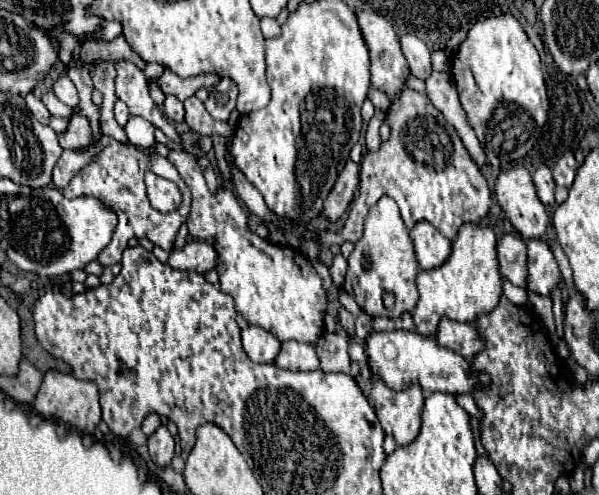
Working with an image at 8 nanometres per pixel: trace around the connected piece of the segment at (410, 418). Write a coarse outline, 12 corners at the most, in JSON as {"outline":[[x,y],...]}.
{"outline":[[381,378],[371,398],[397,446],[419,434],[421,386],[391,390]]}

